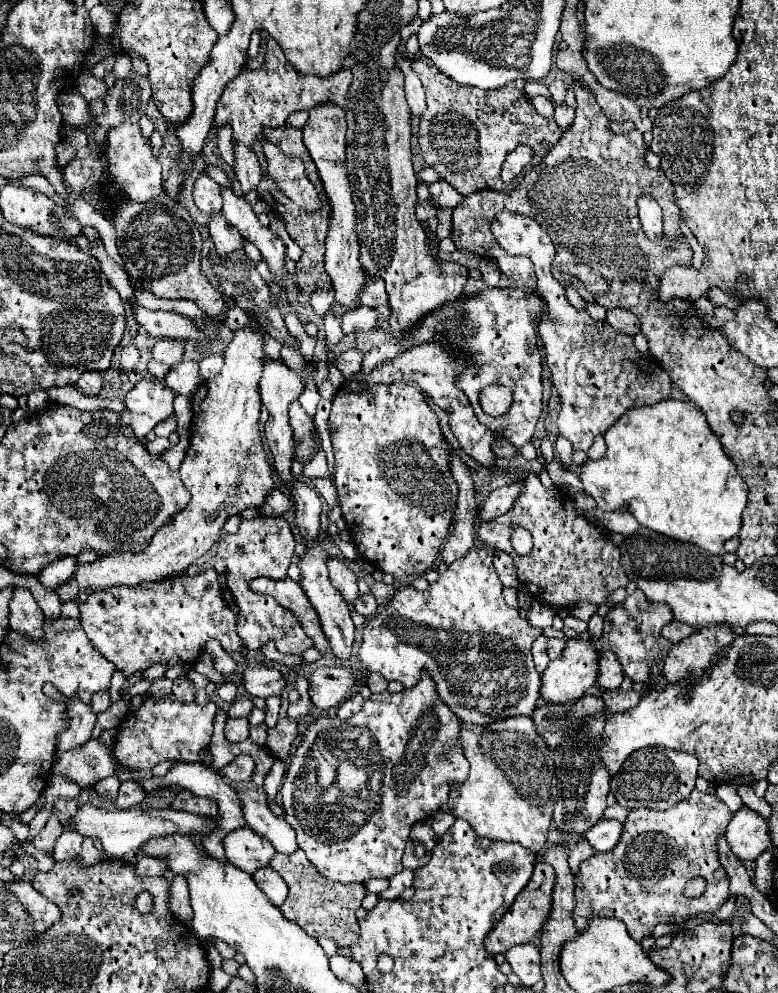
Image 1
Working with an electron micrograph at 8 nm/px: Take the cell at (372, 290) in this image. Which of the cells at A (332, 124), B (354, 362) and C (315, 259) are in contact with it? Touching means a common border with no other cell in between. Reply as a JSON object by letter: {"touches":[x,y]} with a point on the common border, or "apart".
{"A":{"touches":[361,291]},"B":"apart","C":"apart"}

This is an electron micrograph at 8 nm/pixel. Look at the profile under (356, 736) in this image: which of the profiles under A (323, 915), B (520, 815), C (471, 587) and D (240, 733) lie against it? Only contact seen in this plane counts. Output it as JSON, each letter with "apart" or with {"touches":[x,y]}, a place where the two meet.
{"A":{"touches":[324,875]},"B":{"touches":[464,755]},"C":{"touches":[437,694]},"D":"apart"}

